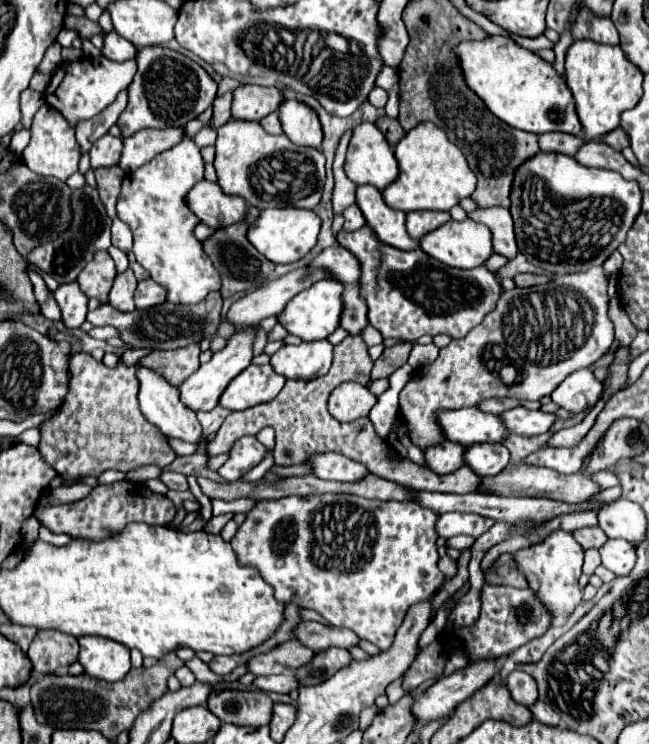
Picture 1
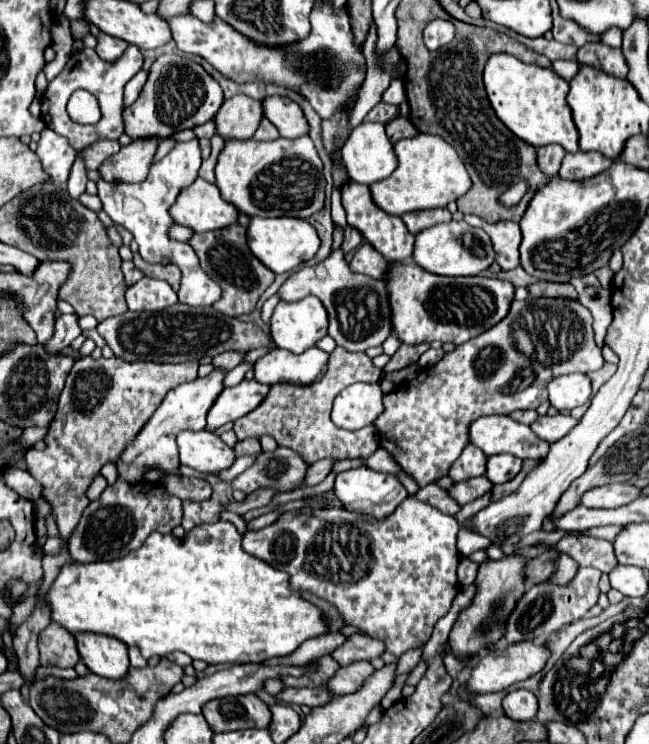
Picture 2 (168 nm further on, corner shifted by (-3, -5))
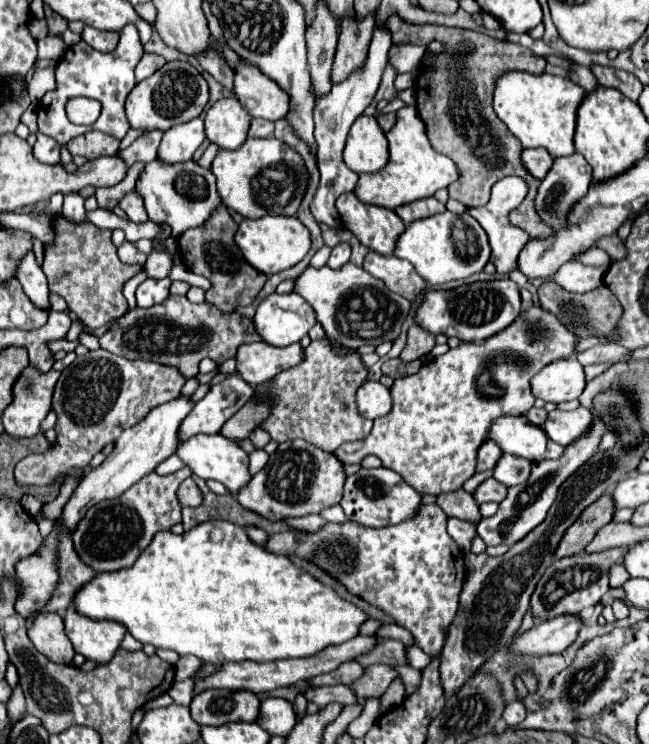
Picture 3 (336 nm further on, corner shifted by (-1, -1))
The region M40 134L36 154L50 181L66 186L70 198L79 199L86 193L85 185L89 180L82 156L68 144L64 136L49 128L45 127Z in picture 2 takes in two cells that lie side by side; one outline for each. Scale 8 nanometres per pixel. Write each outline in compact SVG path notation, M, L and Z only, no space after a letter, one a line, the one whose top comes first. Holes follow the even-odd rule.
M45 127L40 134L36 154L43 169L49 174L50 181L67 186L71 167L79 153L64 136L59 136L49 128Z
M80 154L77 155L76 160L71 167L66 190L69 192L70 198L79 199L83 193L86 193L85 185L87 185L87 171L84 167L84 162Z

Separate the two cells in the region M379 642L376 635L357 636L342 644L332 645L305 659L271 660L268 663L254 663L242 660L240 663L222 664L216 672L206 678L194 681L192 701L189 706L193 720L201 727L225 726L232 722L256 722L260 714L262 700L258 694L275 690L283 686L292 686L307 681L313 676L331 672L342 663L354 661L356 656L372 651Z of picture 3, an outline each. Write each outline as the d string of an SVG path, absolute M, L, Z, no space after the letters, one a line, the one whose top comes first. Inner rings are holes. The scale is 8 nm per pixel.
M358 635L356 638L347 640L347 642L342 644L326 647L324 651L319 651L316 655L308 656L305 659L271 660L268 661L268 663L254 663L254 661L251 660L242 660L240 663L222 664L220 668L210 676L194 681L192 695L213 689L248 690L258 695L283 686L297 685L301 683L301 681L307 681L313 676L331 672L340 667L342 663L354 661L356 656L365 655L365 653L372 651L372 649L376 647L377 642L379 642L379 639L376 635Z
M213 689L192 695L189 706L201 727L225 726L232 722L256 722L262 700L248 690Z

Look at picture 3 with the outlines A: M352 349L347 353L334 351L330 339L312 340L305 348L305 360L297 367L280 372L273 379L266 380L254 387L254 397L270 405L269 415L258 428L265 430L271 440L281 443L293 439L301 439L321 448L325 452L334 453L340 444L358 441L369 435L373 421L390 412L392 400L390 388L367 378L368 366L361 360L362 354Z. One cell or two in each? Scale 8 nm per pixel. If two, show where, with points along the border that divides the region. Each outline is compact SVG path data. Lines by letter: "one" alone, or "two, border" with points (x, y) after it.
A: two, border (368, 379), (356, 390), (354, 398), (357, 411), (372, 421)

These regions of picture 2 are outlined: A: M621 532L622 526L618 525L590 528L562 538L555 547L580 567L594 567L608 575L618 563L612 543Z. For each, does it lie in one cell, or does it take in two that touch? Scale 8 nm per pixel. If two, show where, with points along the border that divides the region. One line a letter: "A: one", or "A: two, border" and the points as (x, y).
A: two, border (577, 533), (600, 537), (611, 543)

